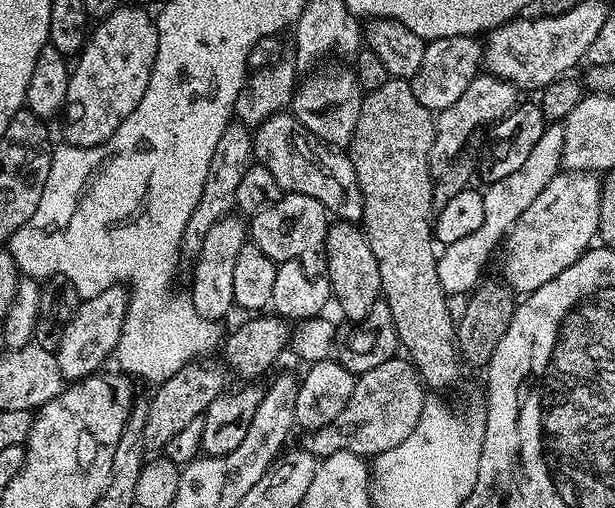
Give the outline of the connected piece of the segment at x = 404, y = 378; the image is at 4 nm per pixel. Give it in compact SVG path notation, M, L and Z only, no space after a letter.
M402 356L389 358L384 364L357 375L352 400L348 400L344 412L340 412L332 424L307 433L304 449L321 460L345 450L363 456L377 456L404 444L404 440L415 437L418 421L428 401L422 390L424 383L413 362Z

